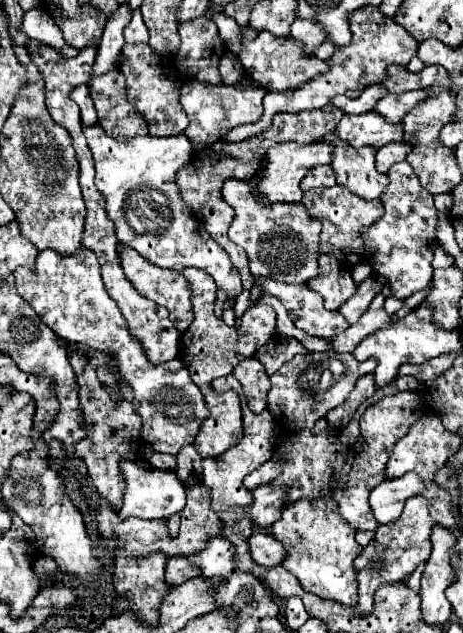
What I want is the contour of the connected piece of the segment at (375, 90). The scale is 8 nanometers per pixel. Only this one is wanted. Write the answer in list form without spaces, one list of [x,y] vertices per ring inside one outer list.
[[[369,85],[367,89],[363,89],[363,93],[357,99],[349,99],[347,95],[339,95],[335,97],[331,103],[339,109],[343,109],[349,115],[359,115],[359,113],[367,113],[375,109],[375,101],[379,101],[379,97],[385,97],[389,91],[383,89],[383,85]]]

